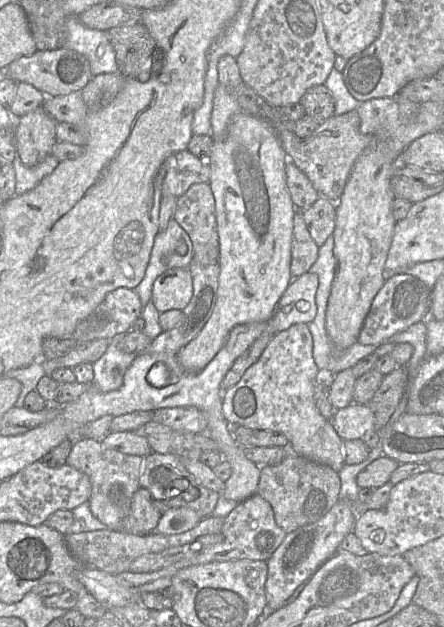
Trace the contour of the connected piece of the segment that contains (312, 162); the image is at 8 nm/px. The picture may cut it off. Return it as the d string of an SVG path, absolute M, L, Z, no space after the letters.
M242 83L231 91L240 109L267 121L287 154L287 158L309 178L320 196L336 203L344 190L351 170L358 157L374 145L375 136L360 132L360 118L357 109L342 115L333 115L320 122L316 130L305 138L298 137L294 132L294 122L289 121L281 108L275 107L259 96L253 89Z

